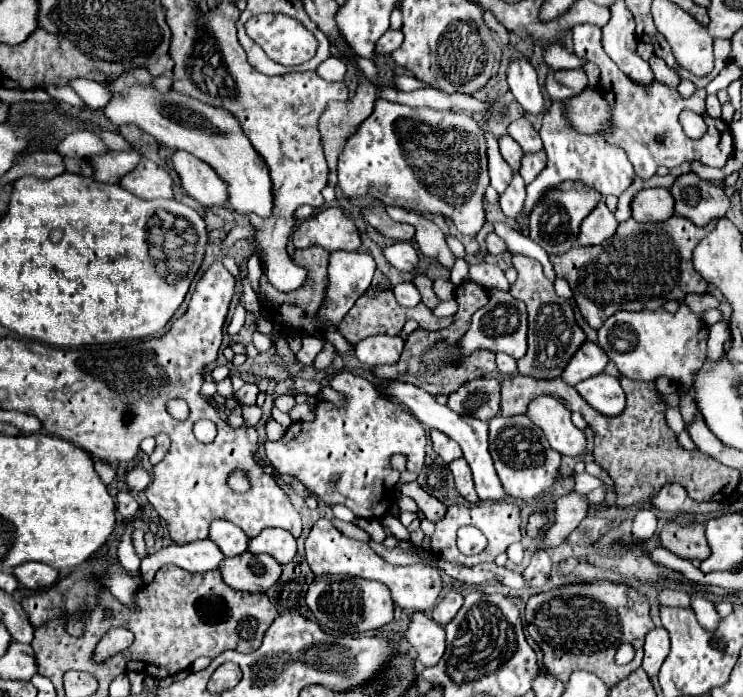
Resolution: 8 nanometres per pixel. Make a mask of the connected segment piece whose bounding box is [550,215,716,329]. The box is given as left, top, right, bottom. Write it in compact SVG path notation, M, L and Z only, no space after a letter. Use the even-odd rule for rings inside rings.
M672 215L662 223L636 223L628 219L620 223L616 233L602 245L572 245L570 251L550 257L550 263L554 273L566 277L572 285L574 299L584 319L590 327L598 329L616 311L660 309L662 303L678 301L688 293L706 293L708 283L694 269L692 251L714 225L716 221L698 227L680 215Z

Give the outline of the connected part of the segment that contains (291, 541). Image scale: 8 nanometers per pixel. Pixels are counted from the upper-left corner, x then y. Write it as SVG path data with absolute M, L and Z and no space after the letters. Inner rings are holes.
M264 529L258 537L250 539L250 553L268 553L278 563L288 563L296 555L296 539L284 529Z

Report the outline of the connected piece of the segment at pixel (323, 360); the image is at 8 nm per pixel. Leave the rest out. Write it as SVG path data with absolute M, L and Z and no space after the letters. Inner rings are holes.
M324 339L324 347L322 347L322 351L316 355L316 359L314 359L314 369L318 369L318 371L324 371L326 367L330 367L330 363L334 361L334 355L336 355L336 349L334 349L334 345L330 343L330 341L326 341Z

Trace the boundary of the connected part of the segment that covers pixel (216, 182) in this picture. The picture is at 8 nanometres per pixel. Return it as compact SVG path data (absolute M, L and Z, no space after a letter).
M176 151L174 157L174 169L180 175L182 189L194 197L204 207L226 207L228 205L228 189L226 183L220 179L220 175L200 161L198 157Z

